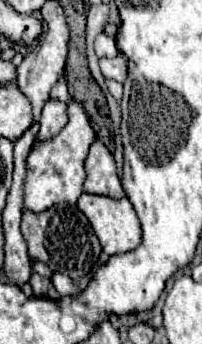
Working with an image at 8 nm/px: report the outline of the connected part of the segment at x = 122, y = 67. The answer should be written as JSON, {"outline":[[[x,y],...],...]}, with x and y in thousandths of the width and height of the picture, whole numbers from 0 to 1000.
{"outline":[[[584,157],[574,169],[495,169],[495,203],[515,227],[614,238],[624,233],[624,169]]]}

